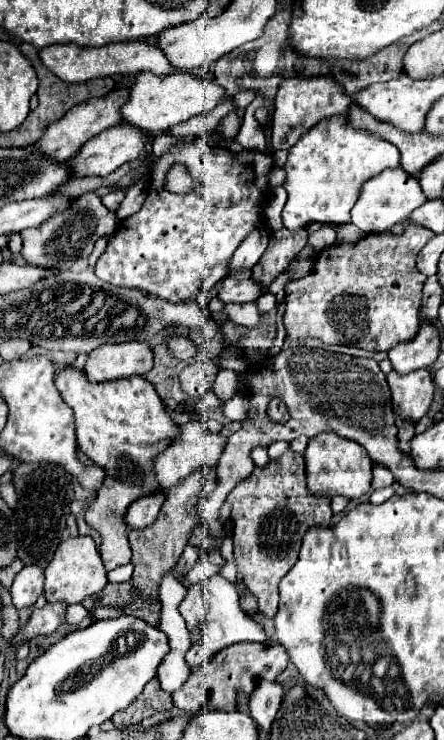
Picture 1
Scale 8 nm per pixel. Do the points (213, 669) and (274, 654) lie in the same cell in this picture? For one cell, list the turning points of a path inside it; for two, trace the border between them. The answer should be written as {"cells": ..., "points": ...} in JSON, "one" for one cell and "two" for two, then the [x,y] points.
{"cells":"one","points":[[219,667]]}

